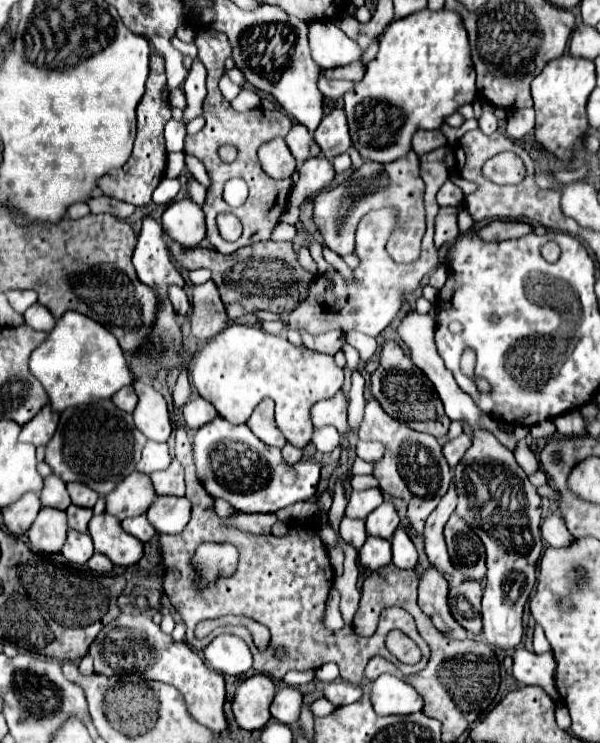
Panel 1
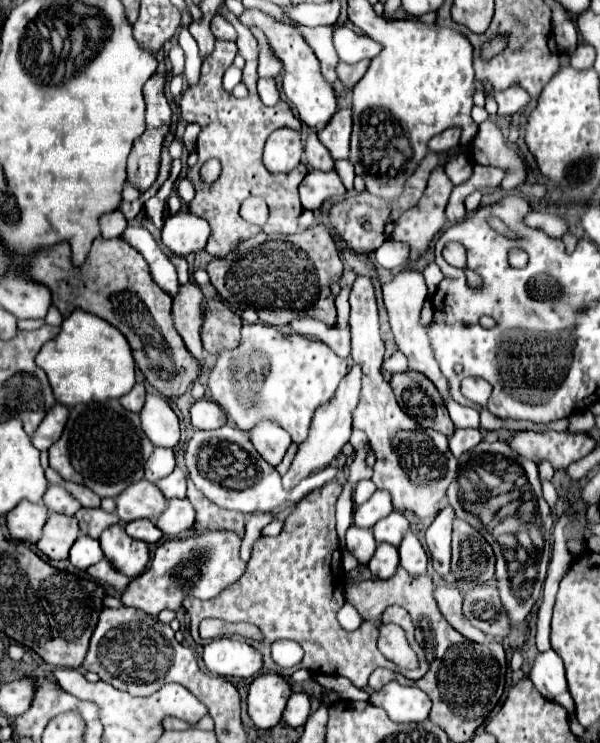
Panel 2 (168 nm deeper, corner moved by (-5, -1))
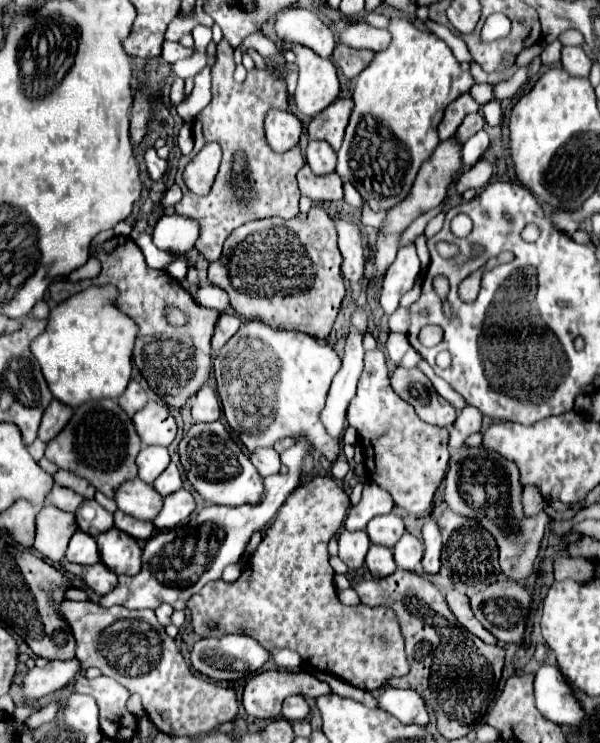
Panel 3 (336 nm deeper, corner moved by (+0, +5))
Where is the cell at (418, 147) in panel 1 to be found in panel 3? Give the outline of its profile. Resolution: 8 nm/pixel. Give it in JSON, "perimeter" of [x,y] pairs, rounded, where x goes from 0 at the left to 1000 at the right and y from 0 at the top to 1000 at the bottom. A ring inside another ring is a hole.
{"perimeter":[[[782,125],[770,127],[763,135],[757,135],[757,137],[743,145],[740,159],[737,159],[733,170],[730,170],[730,183],[733,183],[733,188],[750,188],[750,186],[760,180],[763,170],[770,167],[773,156],[777,156],[777,153],[787,153],[787,151],[797,151],[797,145],[800,145],[800,143],[783,132]]]}

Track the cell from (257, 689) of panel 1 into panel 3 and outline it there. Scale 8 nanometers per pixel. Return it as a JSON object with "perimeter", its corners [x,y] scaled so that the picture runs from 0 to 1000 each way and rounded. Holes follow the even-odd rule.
{"perimeter":[[[450,902],[413,915],[407,926],[407,953],[427,966],[460,966],[473,939],[487,934],[530,939],[550,931],[553,929],[543,918],[523,913],[513,904],[487,907],[477,902]]]}

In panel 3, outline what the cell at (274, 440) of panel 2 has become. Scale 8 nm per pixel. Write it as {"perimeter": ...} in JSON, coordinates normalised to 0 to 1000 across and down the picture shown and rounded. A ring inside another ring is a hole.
{"perimeter":[[[453,603],[423,606],[423,608],[417,611],[417,619],[420,619],[420,624],[430,630],[430,635],[440,638],[440,641],[463,638],[463,633],[467,633],[467,616],[463,616],[460,606],[453,606]]]}

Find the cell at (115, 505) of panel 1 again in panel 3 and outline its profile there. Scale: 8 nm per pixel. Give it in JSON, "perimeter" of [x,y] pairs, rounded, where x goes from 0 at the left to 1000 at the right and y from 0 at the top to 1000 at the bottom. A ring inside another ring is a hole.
{"perimeter":[[[233,643],[207,649],[193,659],[190,673],[197,678],[197,686],[207,686],[210,692],[220,692],[233,700],[257,700],[270,686],[270,668],[253,651],[233,649]]]}

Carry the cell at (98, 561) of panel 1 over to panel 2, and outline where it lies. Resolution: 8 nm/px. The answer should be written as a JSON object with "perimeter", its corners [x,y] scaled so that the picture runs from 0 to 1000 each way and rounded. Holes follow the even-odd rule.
{"perimeter":[[[172,751],[168,756],[148,762],[145,773],[148,773],[152,778],[158,778],[162,783],[182,786],[182,789],[188,789],[192,794],[202,794],[202,797],[205,797],[205,794],[215,789],[215,783],[218,783],[212,775],[205,775],[202,770],[195,770],[195,767],[182,759],[182,754],[175,754],[175,751]]]}

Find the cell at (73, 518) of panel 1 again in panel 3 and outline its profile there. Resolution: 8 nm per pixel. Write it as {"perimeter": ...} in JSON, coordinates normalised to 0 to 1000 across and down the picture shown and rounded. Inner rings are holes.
{"perimeter":[[[143,673],[143,681],[147,684],[157,684],[157,697],[153,700],[143,700],[133,692],[133,686],[127,686],[127,703],[130,703],[130,711],[137,716],[143,716],[143,719],[150,719],[150,721],[160,724],[163,719],[170,719],[173,713],[183,713],[190,708],[190,703],[187,703],[190,692],[180,689],[180,686],[173,686],[160,673]]]}

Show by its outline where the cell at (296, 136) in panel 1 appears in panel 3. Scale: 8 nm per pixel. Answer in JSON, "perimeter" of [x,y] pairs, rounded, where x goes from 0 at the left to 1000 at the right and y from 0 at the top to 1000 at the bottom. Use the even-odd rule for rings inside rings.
{"perimeter":[[[517,188],[510,199],[510,218],[523,234],[547,234],[560,226],[560,205],[547,191]]]}

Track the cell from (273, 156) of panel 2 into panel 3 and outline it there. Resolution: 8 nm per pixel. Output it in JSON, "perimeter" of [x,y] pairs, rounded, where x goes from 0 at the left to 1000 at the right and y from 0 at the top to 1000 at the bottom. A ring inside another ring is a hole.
{"perimeter":[[[450,148],[443,156],[440,175],[443,175],[447,197],[460,207],[473,207],[497,194],[497,186],[503,180],[503,167],[487,151]]]}

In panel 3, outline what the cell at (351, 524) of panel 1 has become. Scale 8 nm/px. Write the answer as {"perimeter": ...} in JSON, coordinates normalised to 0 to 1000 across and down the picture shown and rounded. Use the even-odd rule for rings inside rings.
{"perimeter":[[[570,713],[563,721],[563,732],[567,732],[567,751],[577,756],[577,762],[583,767],[597,767],[607,759],[610,743],[617,738],[613,719],[607,713],[603,716]]]}

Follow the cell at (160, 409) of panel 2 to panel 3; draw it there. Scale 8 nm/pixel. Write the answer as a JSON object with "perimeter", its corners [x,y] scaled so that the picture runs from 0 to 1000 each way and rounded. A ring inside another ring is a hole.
{"perimeter":[[[263,533],[250,536],[237,552],[223,557],[227,581],[237,590],[237,598],[283,600],[293,587],[293,565],[283,557],[283,549]]]}

